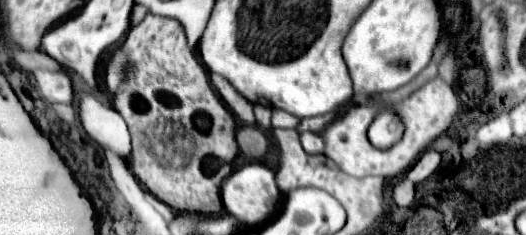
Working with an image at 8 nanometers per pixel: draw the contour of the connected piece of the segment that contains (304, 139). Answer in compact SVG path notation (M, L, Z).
M303 132L301 134L301 144L307 154L321 154L323 152L323 138L315 132Z

